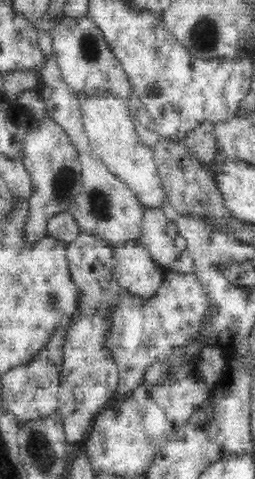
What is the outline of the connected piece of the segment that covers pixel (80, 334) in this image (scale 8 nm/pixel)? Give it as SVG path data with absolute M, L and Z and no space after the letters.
M78 233L65 243L64 258L69 272L69 282L75 292L75 311L66 325L66 335L61 347L58 367L57 408L65 434L71 444L81 440L92 422L104 409L107 400L118 391L121 377L121 361L117 359L117 346L112 343L116 335L114 314L121 307L123 290L112 275L113 253L111 247L94 241L90 235Z

